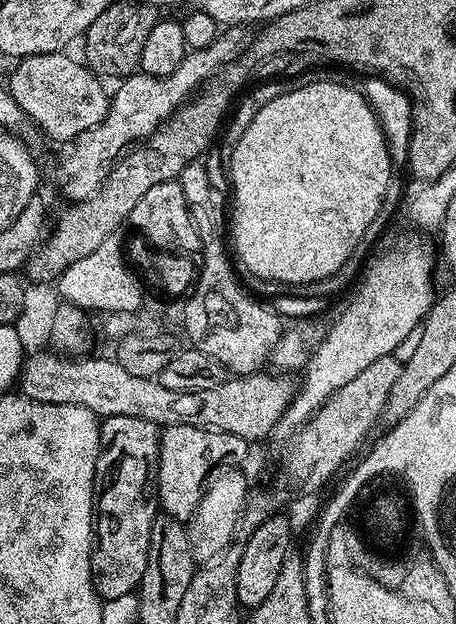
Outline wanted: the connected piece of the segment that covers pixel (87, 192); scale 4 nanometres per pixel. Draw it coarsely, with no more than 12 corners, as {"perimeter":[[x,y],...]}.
{"perimeter":[[229,26],[170,76],[128,75],[94,128],[59,143],[56,182],[72,202],[237,61],[250,42]]}

